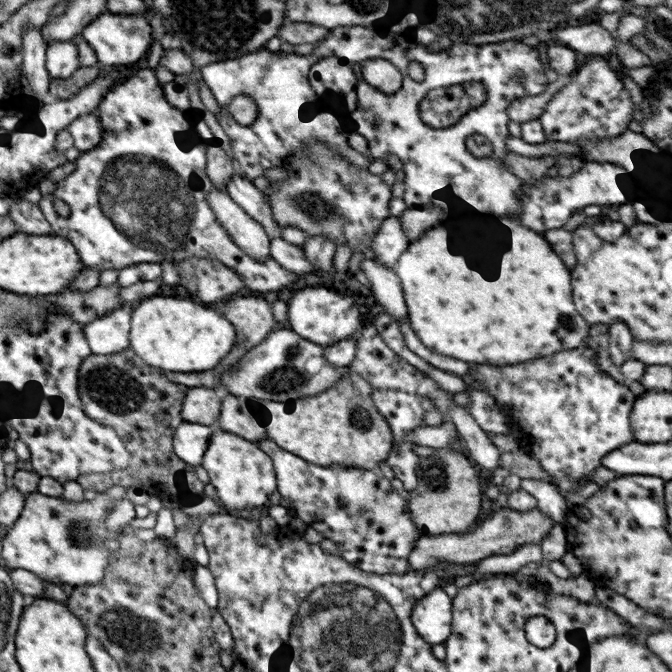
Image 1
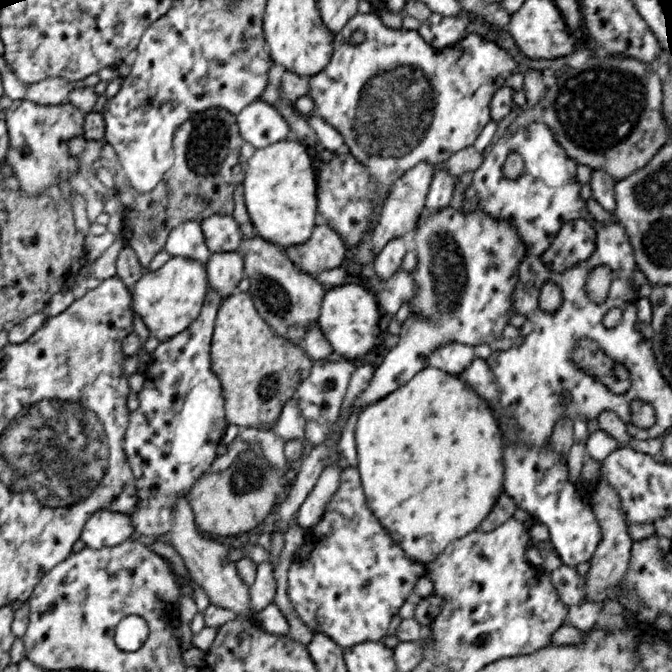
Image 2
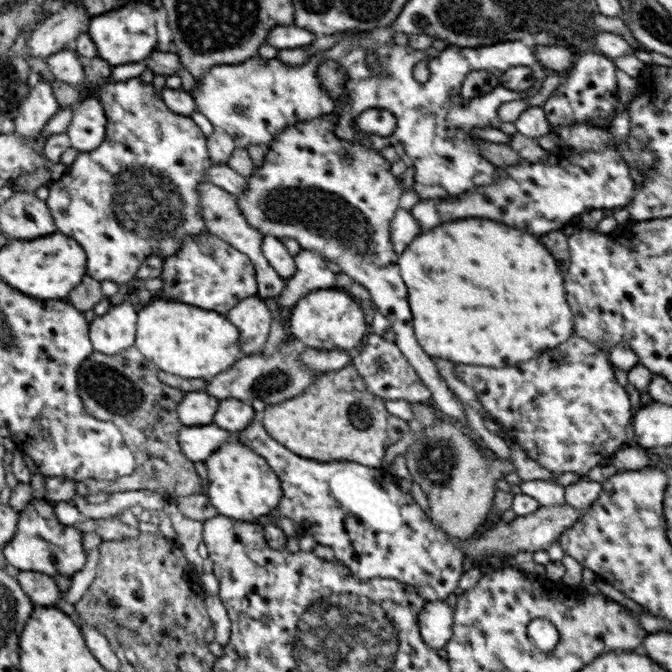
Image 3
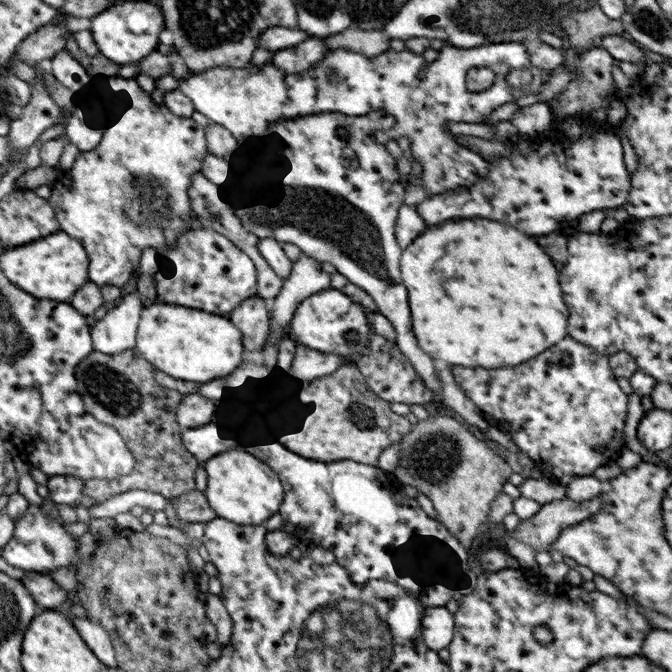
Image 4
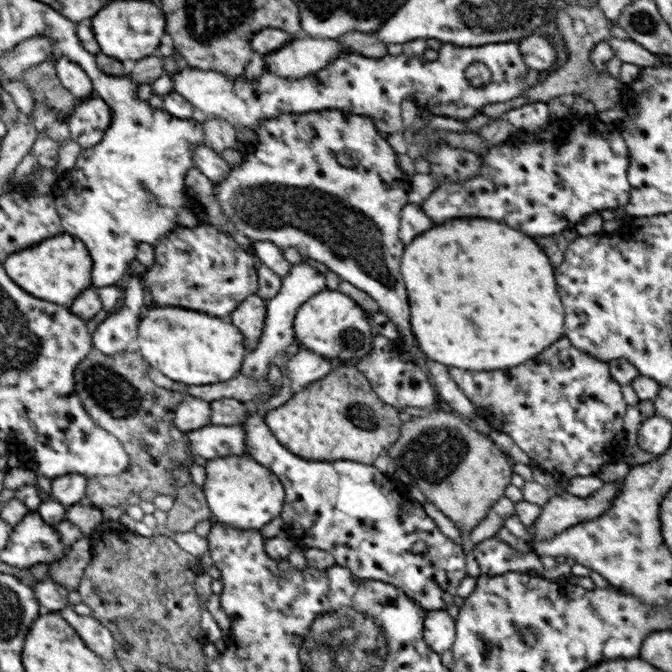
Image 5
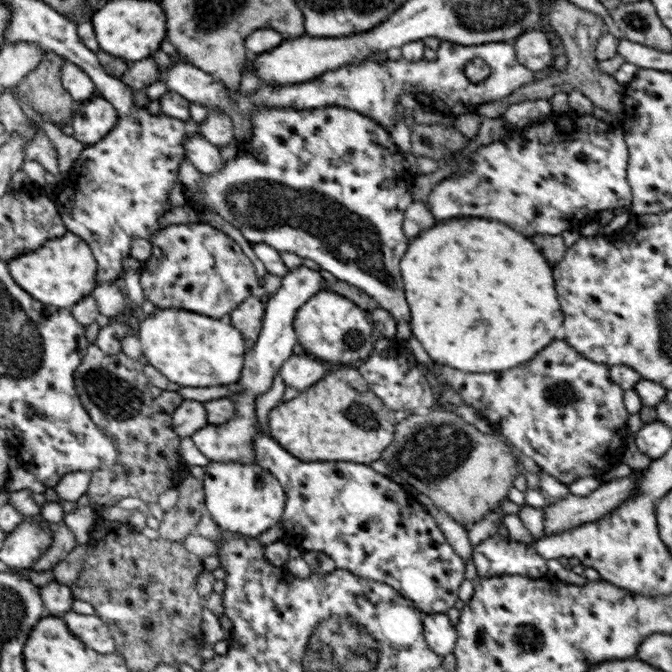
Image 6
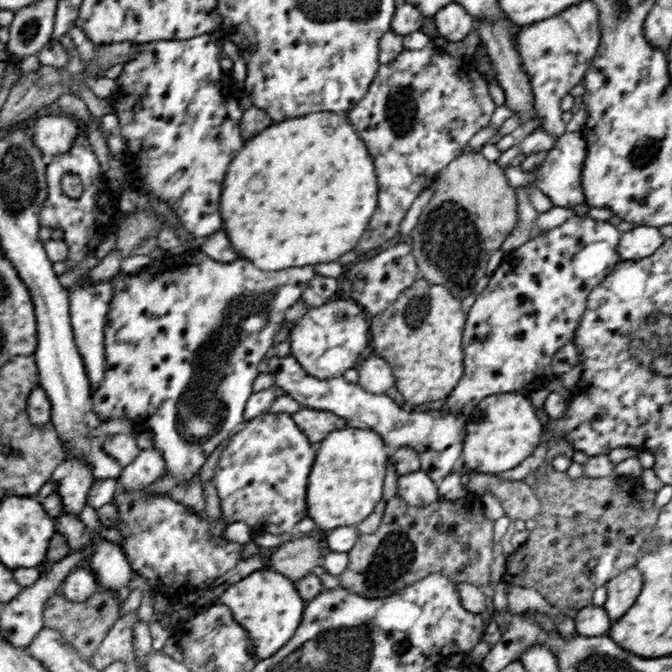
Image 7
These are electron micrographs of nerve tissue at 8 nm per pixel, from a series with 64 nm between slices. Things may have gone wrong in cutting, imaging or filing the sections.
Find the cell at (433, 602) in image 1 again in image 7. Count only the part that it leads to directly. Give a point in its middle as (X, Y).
(641, 241)

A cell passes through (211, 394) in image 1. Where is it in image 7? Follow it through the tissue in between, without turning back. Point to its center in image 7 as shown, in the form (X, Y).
(417, 489)

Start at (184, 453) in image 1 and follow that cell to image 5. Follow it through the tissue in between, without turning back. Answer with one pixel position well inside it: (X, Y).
(211, 442)

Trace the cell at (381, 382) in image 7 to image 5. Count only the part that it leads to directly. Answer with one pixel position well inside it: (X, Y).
(306, 367)

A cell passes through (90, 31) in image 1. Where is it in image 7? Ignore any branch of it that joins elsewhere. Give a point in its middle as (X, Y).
(21, 532)

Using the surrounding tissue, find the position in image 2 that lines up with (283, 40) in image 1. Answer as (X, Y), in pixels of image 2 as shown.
(594, 181)

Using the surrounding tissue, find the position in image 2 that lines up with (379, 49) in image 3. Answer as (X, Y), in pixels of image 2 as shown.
(620, 274)

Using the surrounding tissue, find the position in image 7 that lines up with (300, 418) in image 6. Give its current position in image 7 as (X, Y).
(417, 374)

